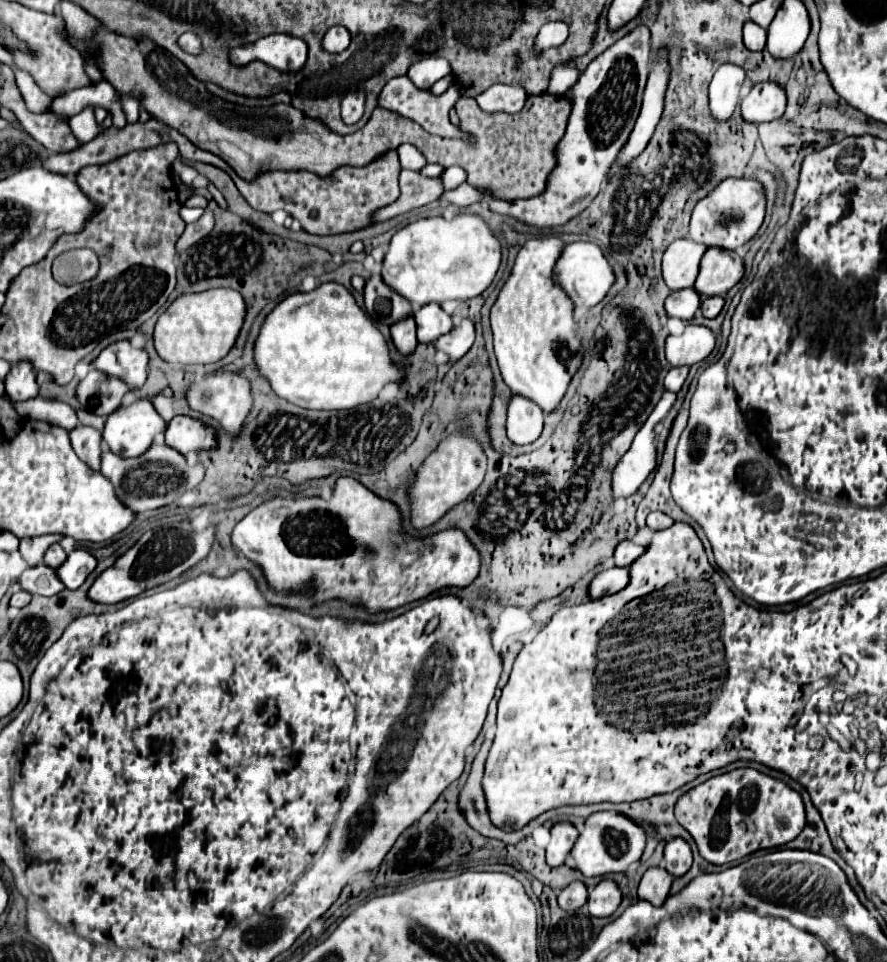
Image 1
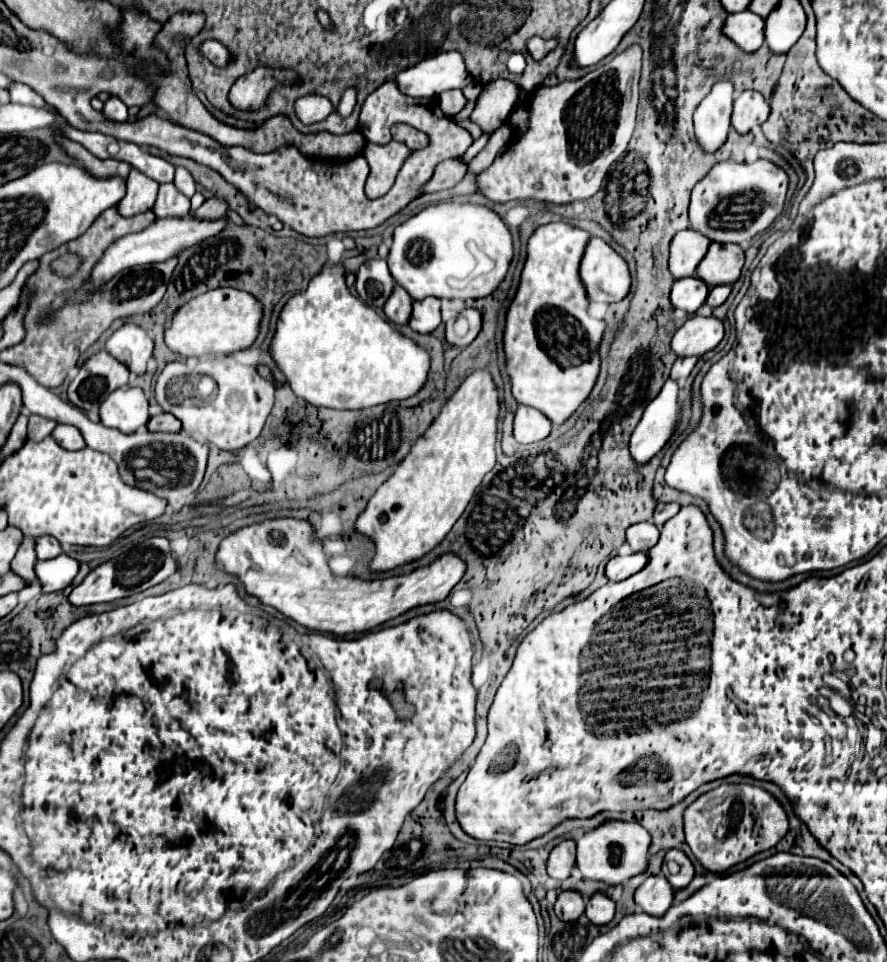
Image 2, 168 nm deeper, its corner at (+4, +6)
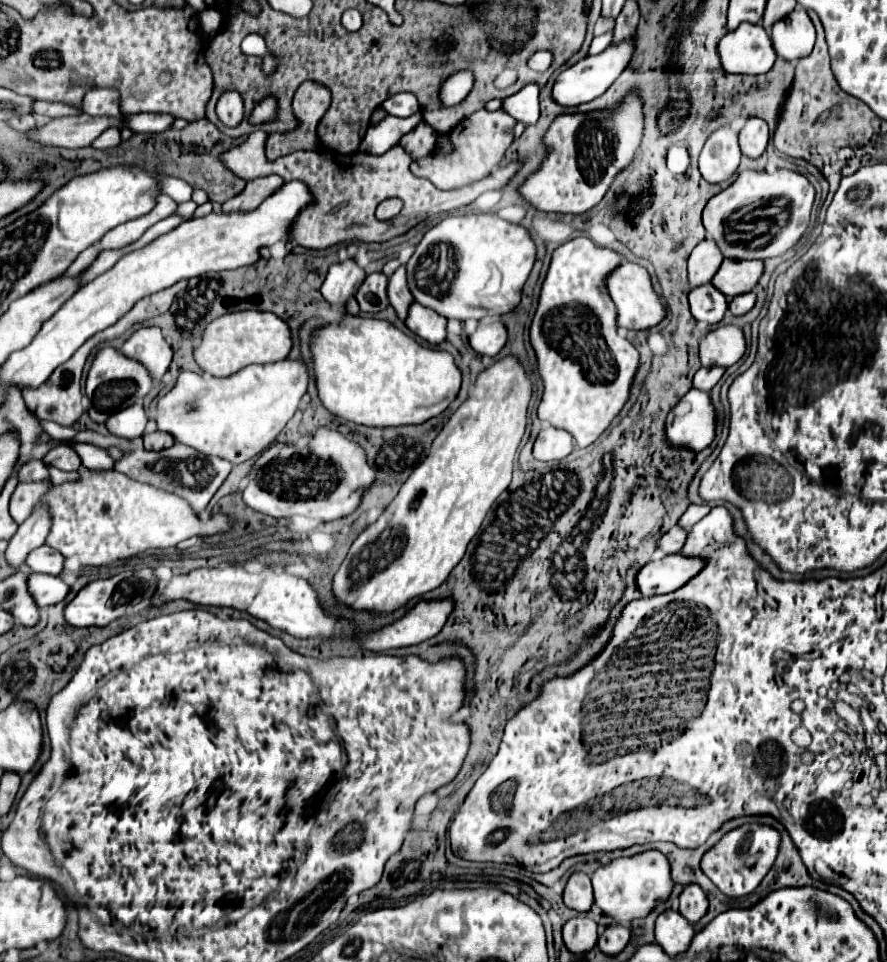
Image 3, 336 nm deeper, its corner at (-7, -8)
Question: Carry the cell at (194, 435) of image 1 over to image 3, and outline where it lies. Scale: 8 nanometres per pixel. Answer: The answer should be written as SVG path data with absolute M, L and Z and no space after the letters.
M154 431L154 433L144 435L144 447L146 449L156 449L158 451L158 449L166 449L170 445L174 445L174 437L170 437L164 431Z

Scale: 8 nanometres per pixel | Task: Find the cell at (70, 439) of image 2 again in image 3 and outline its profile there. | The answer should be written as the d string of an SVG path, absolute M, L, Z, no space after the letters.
M56 445L46 453L46 463L62 469L62 471L78 471L82 465L82 459L78 457L78 453L70 447L70 445Z

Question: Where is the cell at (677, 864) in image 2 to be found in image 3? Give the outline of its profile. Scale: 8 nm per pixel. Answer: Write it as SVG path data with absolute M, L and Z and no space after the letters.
M690 883L680 893L680 913L690 921L698 921L708 909L708 897L696 883Z

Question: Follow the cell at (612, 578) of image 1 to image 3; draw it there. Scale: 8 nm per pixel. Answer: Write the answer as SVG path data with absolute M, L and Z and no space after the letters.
M680 553L666 555L652 563L646 563L636 573L636 585L642 597L652 597L660 593L670 593L682 587L702 569L700 559L686 559Z

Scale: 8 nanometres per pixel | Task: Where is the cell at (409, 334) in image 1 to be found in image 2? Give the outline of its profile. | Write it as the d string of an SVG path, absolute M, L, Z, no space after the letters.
M395 283L395 289L393 289L391 297L387 299L383 311L385 311L385 315L387 315L387 319L389 319L391 323L405 325L407 319L411 317L411 303L413 303L411 295L409 295L401 285Z

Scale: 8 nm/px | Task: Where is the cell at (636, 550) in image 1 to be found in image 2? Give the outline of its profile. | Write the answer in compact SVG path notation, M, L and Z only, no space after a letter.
M651 521L635 523L627 529L627 541L633 551L649 551L659 541L659 529Z

